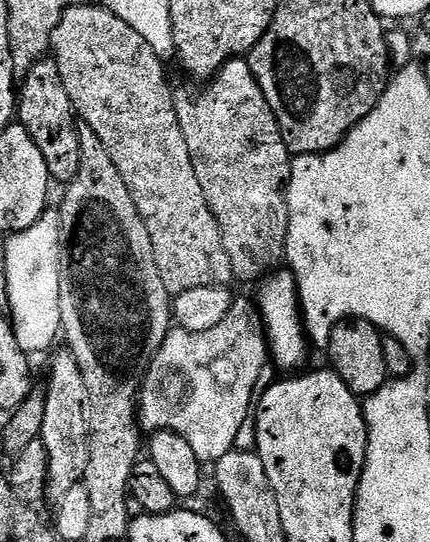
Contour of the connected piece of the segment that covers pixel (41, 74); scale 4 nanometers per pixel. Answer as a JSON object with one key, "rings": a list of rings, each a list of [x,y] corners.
{"rings":[[[46,56],[42,62],[37,62],[30,68],[26,78],[24,75],[23,85],[19,90],[19,122],[31,132],[35,144],[39,144],[54,183],[71,184],[80,176],[83,137],[77,131],[79,118],[65,81],[61,78],[61,68],[56,58]]]}

